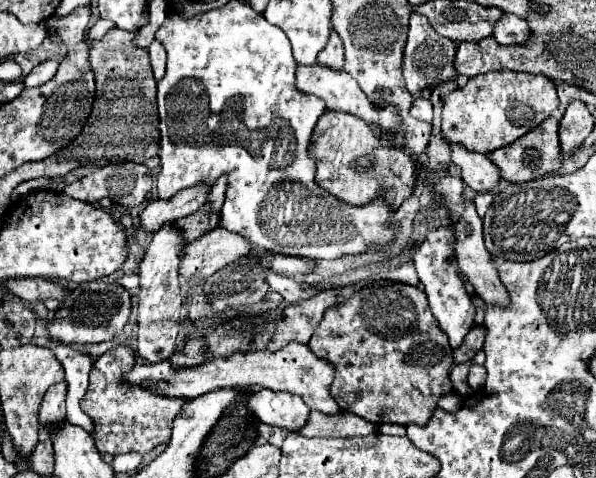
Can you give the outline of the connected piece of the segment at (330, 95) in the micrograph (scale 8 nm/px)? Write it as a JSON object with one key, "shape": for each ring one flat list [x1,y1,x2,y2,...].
{"shape":[[313,63,313,65,299,65,297,67,297,81,295,81,297,89,303,91,303,93,311,93,311,95,317,95,325,101,327,109,329,111,343,111,343,113,351,113,351,115,357,115,361,117,363,121,367,121,369,125,381,125,383,129,397,129,399,127,399,115,395,111,395,107,385,107,385,109,375,109,373,103,367,101,367,97,363,95,361,87,355,83,355,79,345,73,343,69,337,71,337,69,331,69,327,65,321,65,321,63]]}

